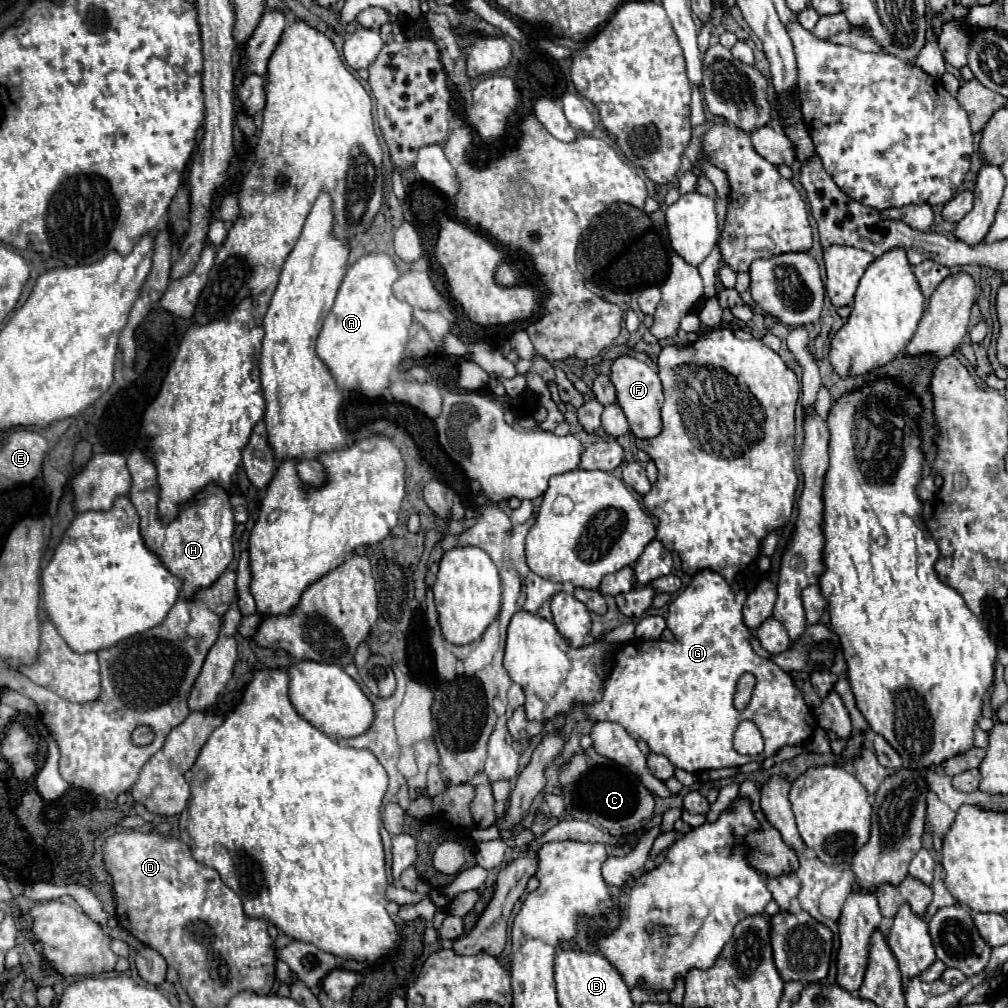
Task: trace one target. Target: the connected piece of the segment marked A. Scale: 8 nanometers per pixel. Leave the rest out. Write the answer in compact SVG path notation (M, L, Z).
M371 227L363 233L360 237L358 245L354 245L349 254L349 264L353 264L349 270L347 270L347 274L345 274L345 278L343 278L343 282L341 282L341 288L339 288L339 292L337 292L337 298L335 298L335 304L333 304L333 308L331 308L331 312L329 312L329 316L325 318L325 322L323 322L323 328L321 328L321 332L319 332L319 338L317 338L317 354L319 354L319 358L327 364L327 368L331 370L331 374L333 374L333 378L337 380L337 384L339 384L339 388L341 390L347 390L347 392L361 392L363 396L367 396L367 398L377 398L377 396L381 396L385 390L387 390L387 386L389 386L389 382L391 382L391 374L399 368L399 364L401 364L401 358L403 358L403 352L405 352L405 346L407 346L407 340L409 340L409 328L411 328L411 322L413 322L413 313L416 316L416 320L422 320L422 323L425 323L425 328L430 334L432 340L435 344L435 350L438 351L438 348L441 347L443 343L443 338L446 334L450 332L450 325L452 321L452 317L443 317L441 314L436 312L424 311L421 309L413 309L407 302L401 302L401 300L397 300L395 296L393 296L393 282L399 278L399 270L397 270L397 266L395 266L395 262L393 262L393 258L391 256L387 256L387 254L365 254L365 250L363 250L363 240L365 240L365 234L371 230Z

